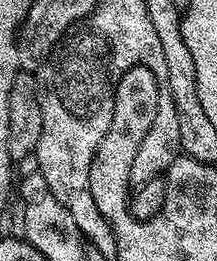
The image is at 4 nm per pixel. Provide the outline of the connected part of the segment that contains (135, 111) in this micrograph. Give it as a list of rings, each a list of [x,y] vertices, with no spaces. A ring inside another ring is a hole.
[[[138,65],[125,70],[115,87],[111,126],[94,147],[94,158],[88,174],[90,191],[100,209],[100,215],[104,215],[107,221],[118,221],[118,225],[130,225],[130,220],[135,217],[132,209],[126,206],[130,201],[130,193],[132,197],[130,176],[136,173],[140,143],[144,143],[144,135],[148,135],[148,127],[152,127],[152,119],[160,115],[158,92],[158,80],[148,67]],[[102,157],[106,157],[106,161],[102,161]]]

